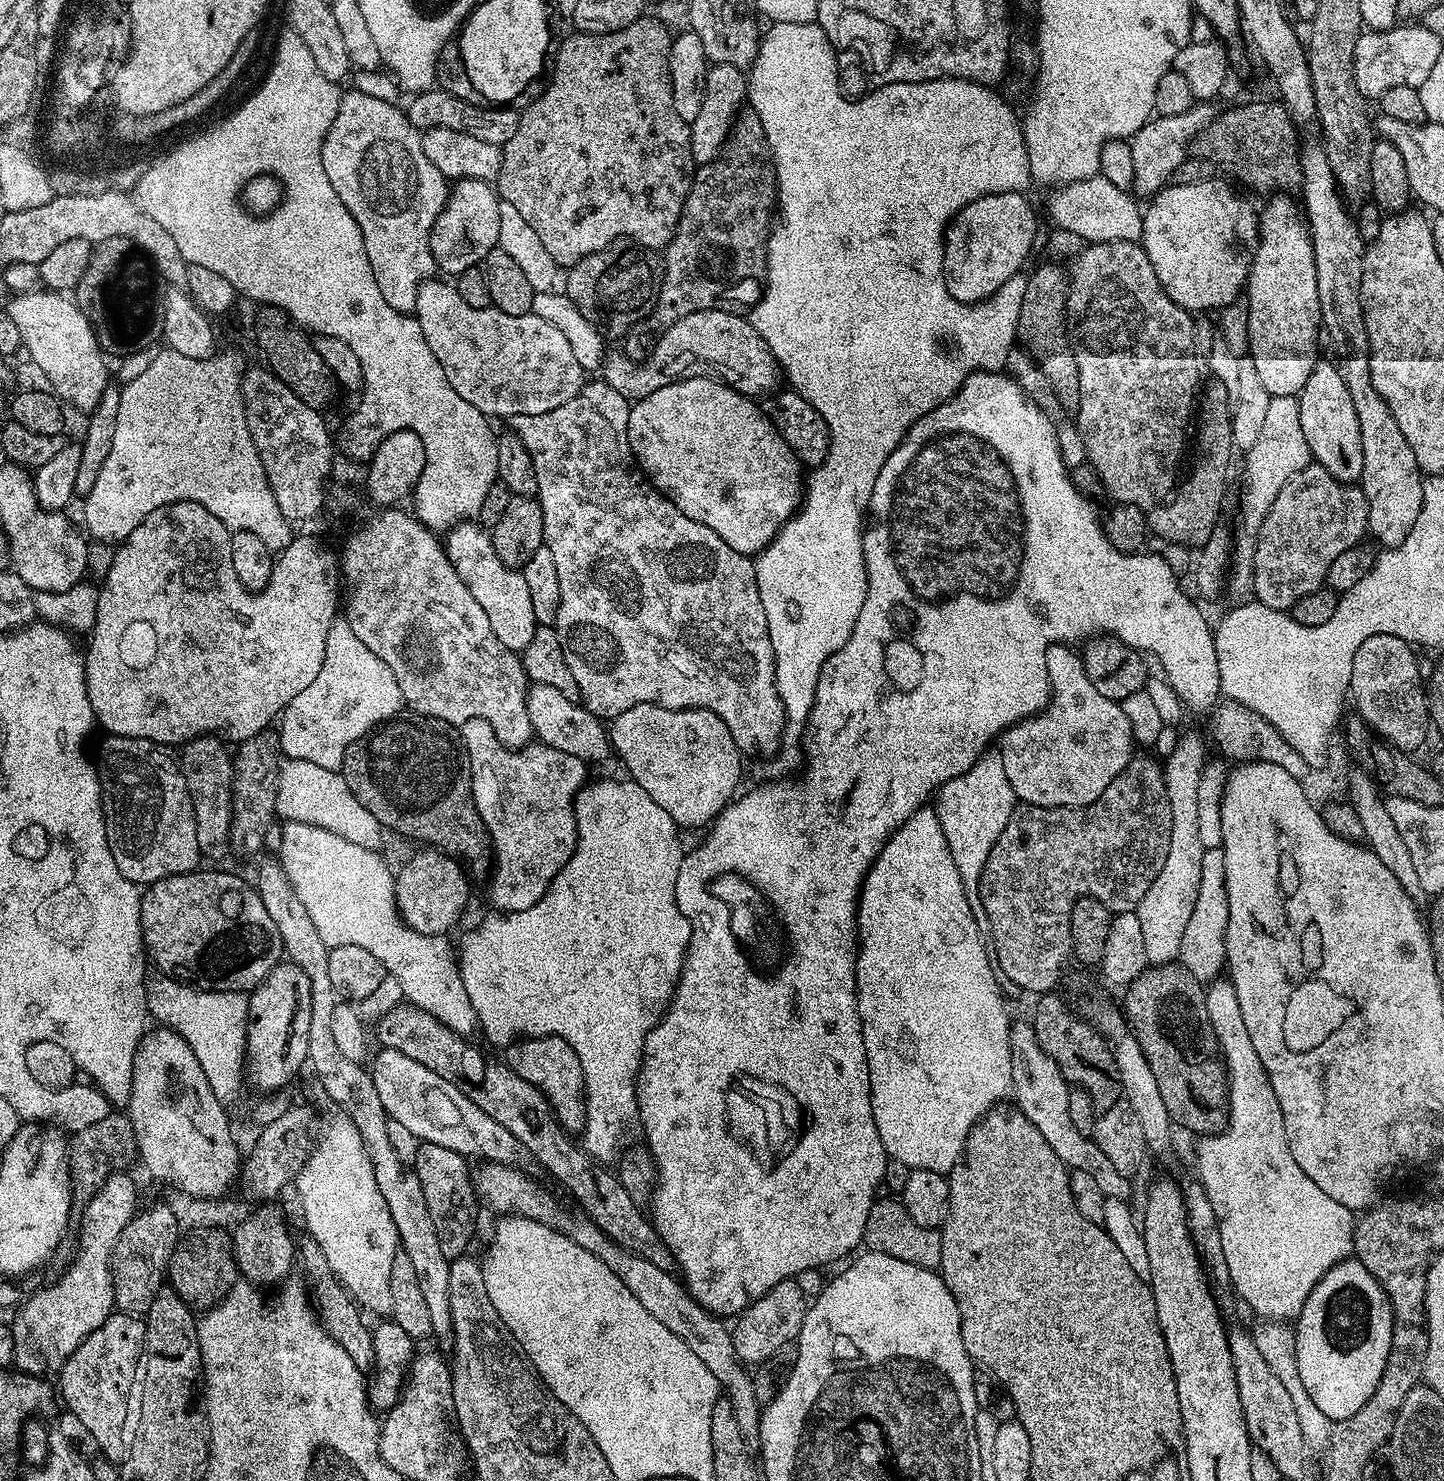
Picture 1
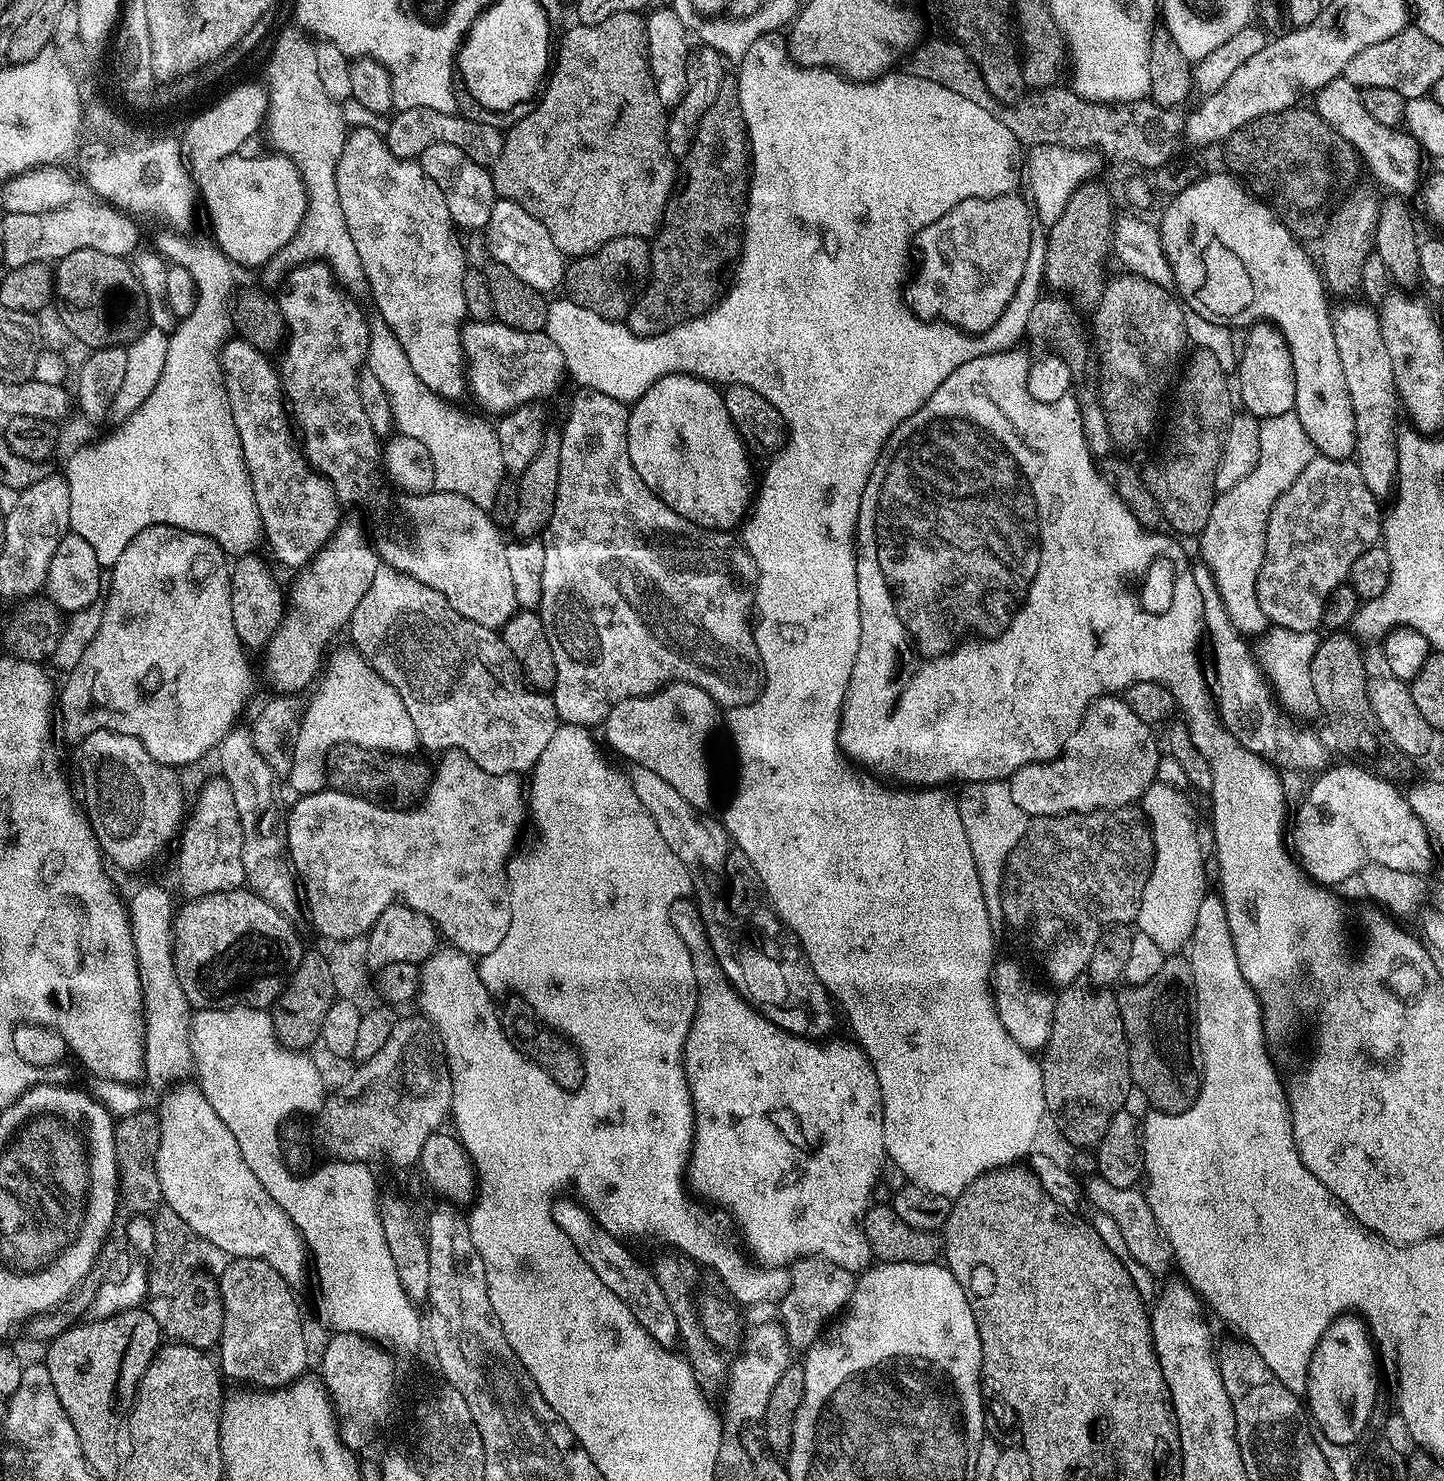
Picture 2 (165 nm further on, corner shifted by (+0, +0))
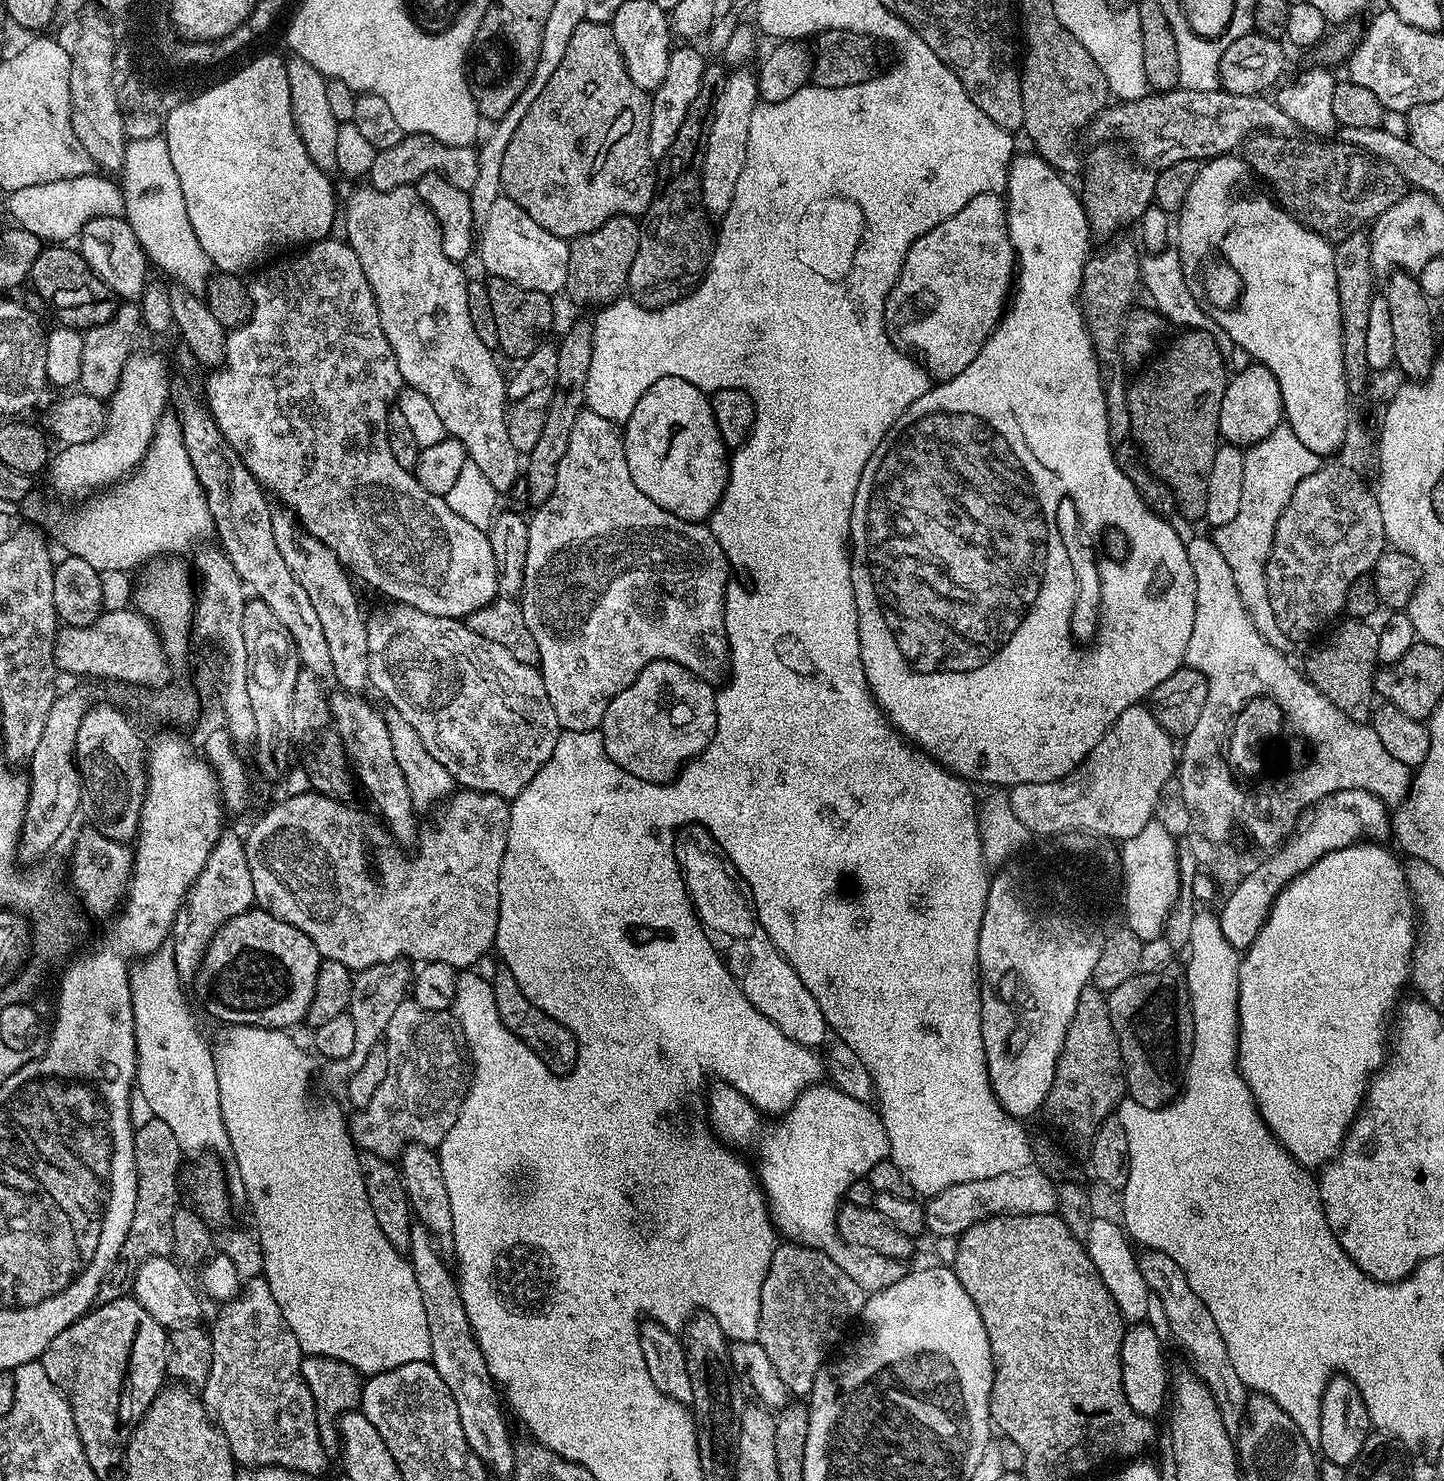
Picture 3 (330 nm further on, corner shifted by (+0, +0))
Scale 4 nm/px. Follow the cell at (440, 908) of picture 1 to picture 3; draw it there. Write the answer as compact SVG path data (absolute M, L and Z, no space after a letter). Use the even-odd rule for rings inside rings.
M403 959L392 960L389 964L375 964L353 975L347 1013L354 1018L354 1054L333 1060L327 1065L324 1076L330 1083L347 1085L348 1079L358 1074L366 1054L370 1054L372 1047L384 1040L384 1031L390 1026L390 1017L410 992L414 976L411 971L408 973L407 966Z

